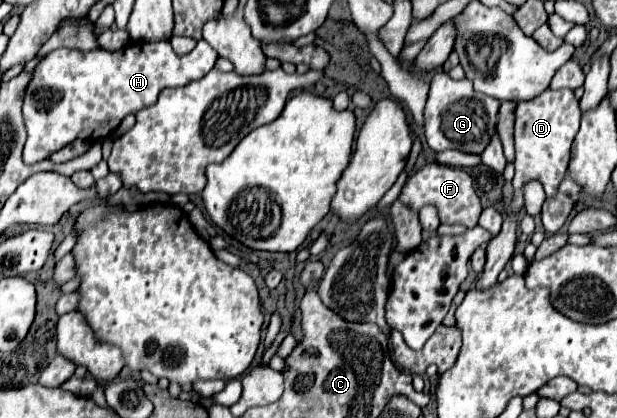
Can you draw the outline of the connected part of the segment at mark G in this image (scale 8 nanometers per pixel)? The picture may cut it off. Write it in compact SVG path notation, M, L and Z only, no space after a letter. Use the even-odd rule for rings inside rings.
M437 71L431 79L431 89L425 105L425 137L427 145L433 151L445 151L445 149L457 149L465 153L481 155L483 149L491 143L495 135L495 123L497 123L497 111L499 101L491 99L489 95L483 95L483 103L475 99L475 91L467 79L455 81L447 73Z

